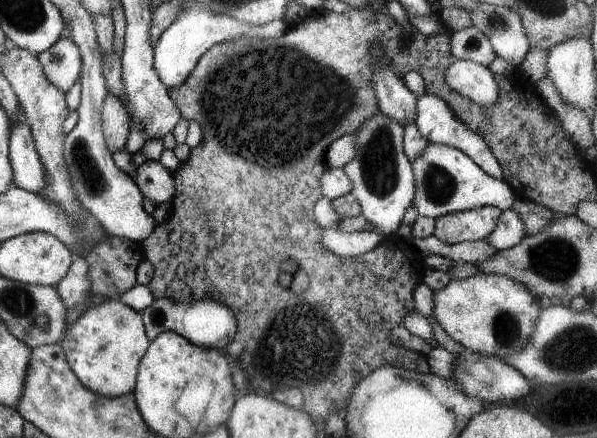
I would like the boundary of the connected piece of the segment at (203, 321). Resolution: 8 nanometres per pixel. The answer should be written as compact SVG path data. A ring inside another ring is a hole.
M220 301L191 305L183 317L183 337L198 346L224 350L237 333L235 313Z

